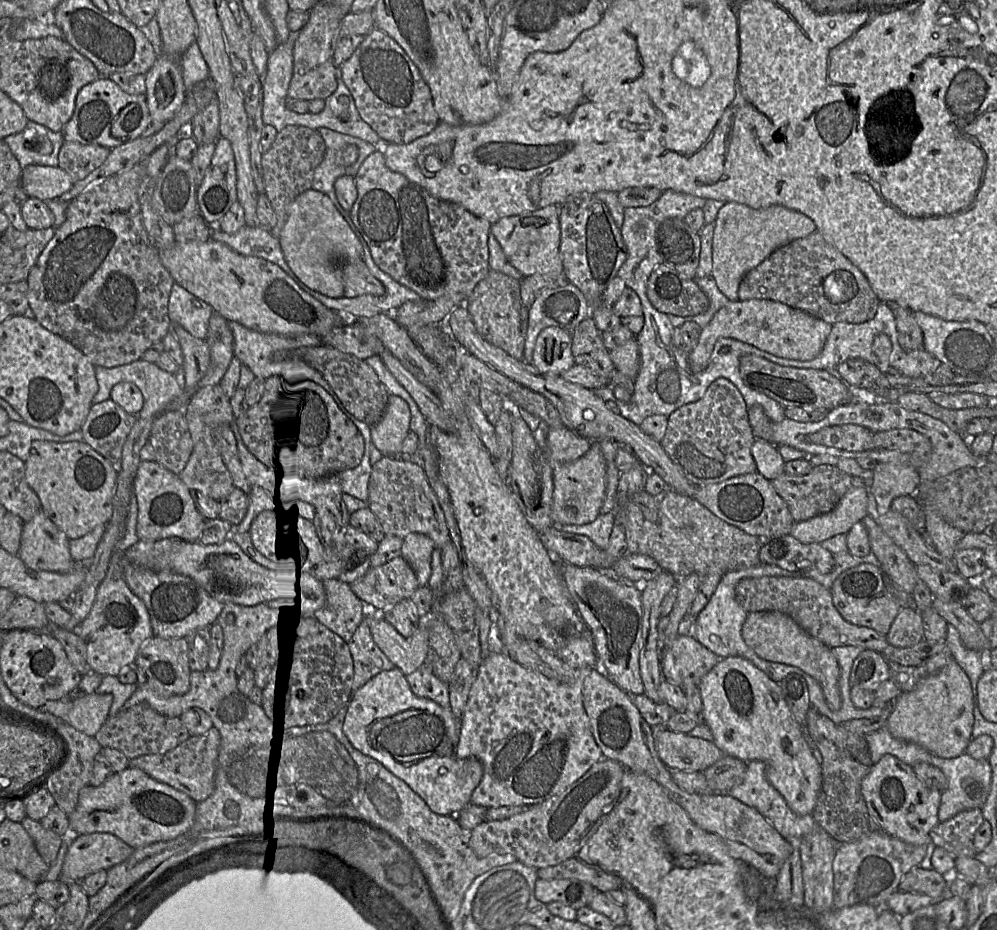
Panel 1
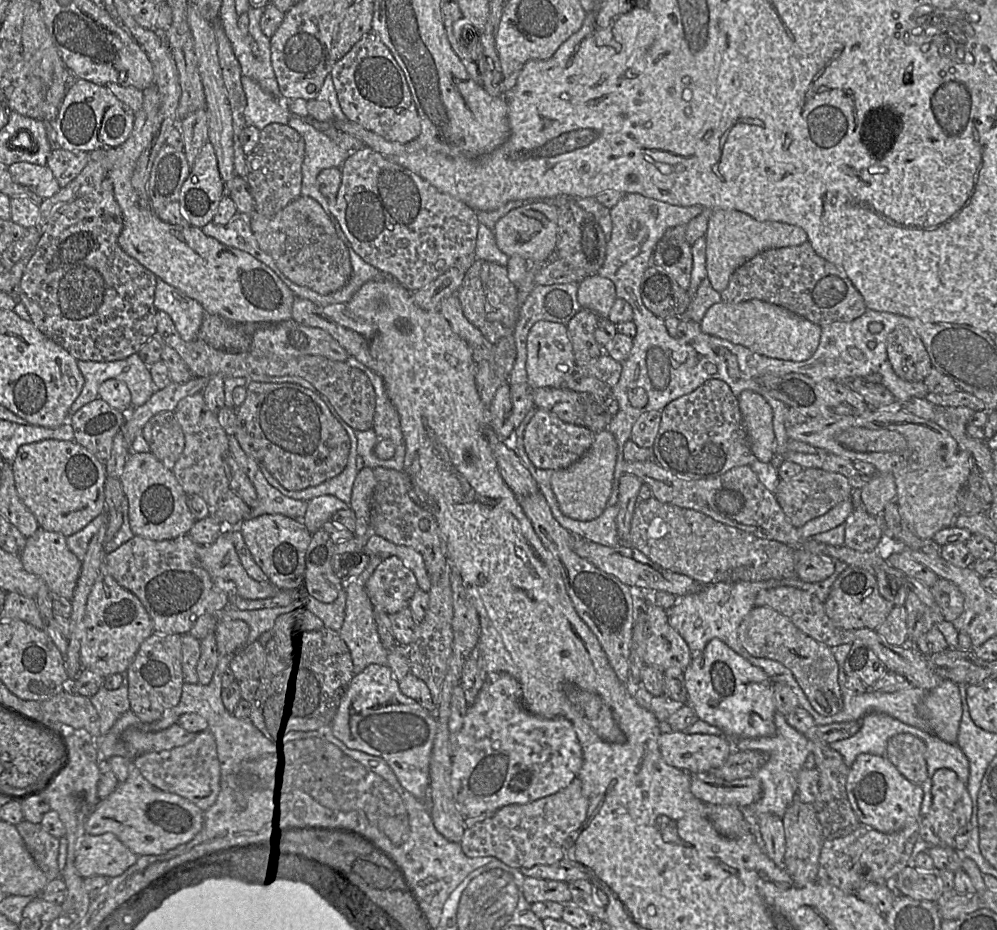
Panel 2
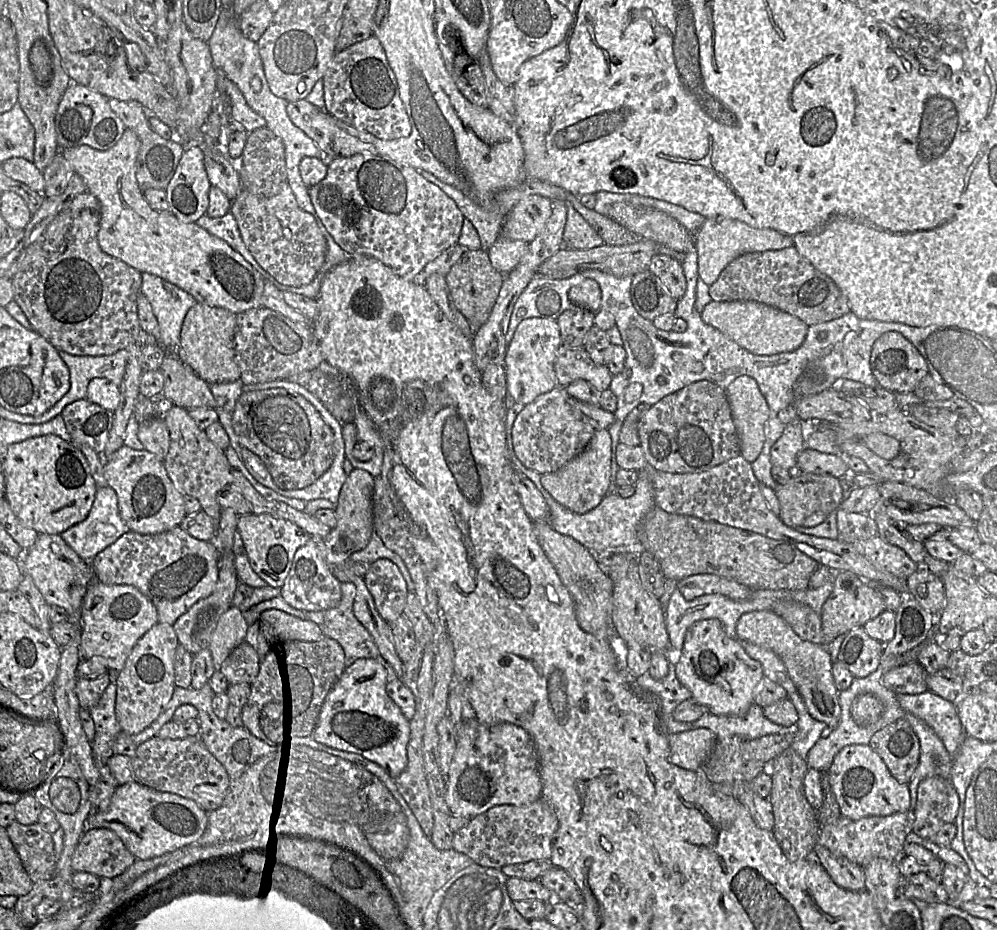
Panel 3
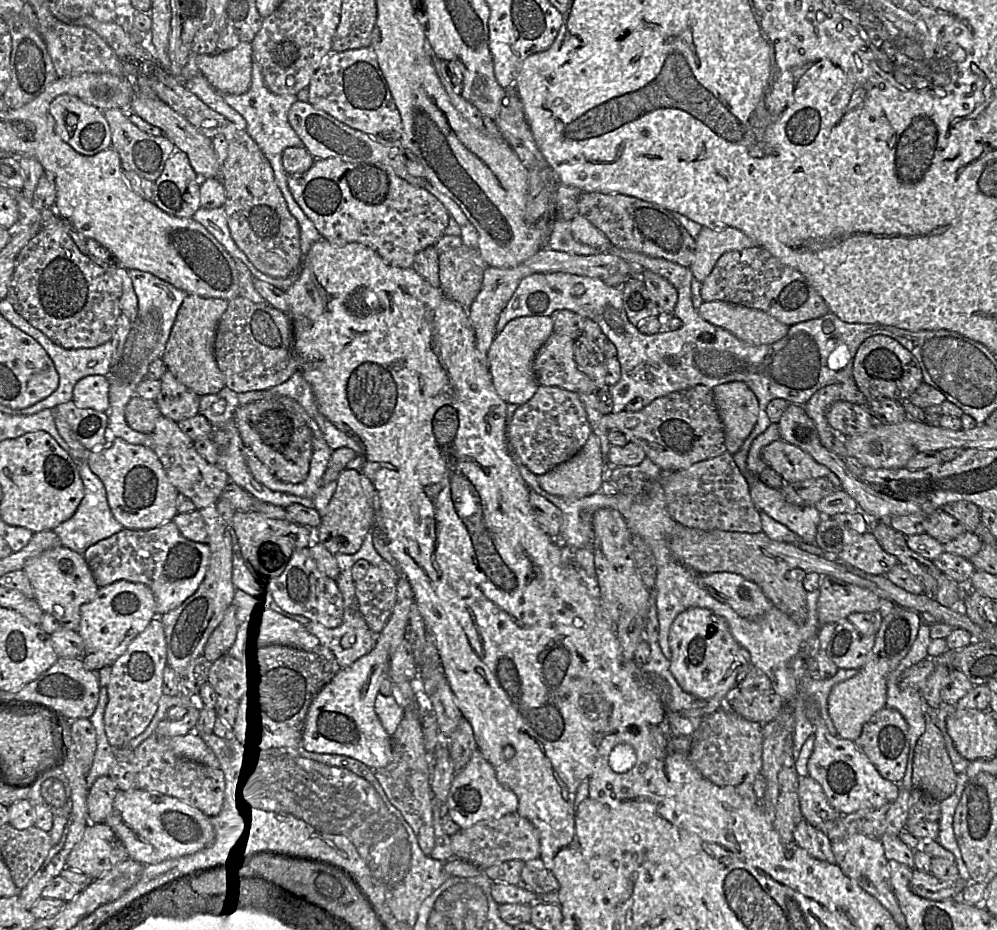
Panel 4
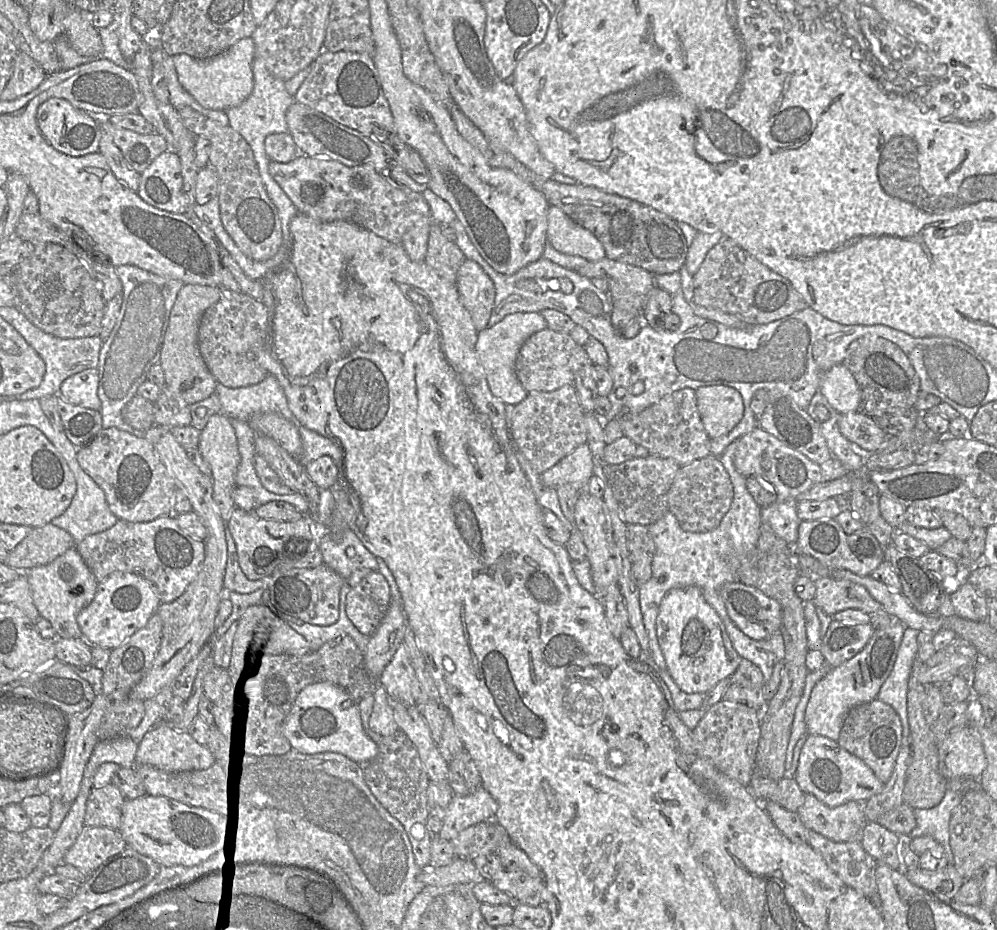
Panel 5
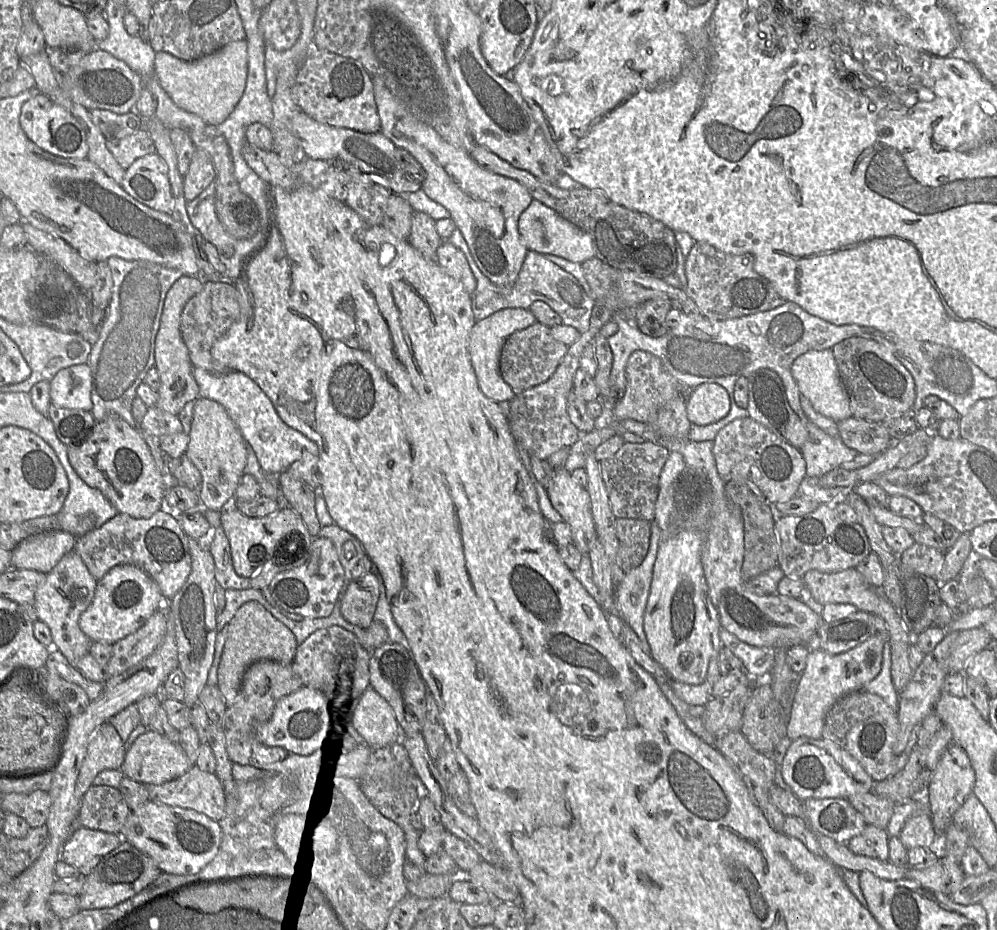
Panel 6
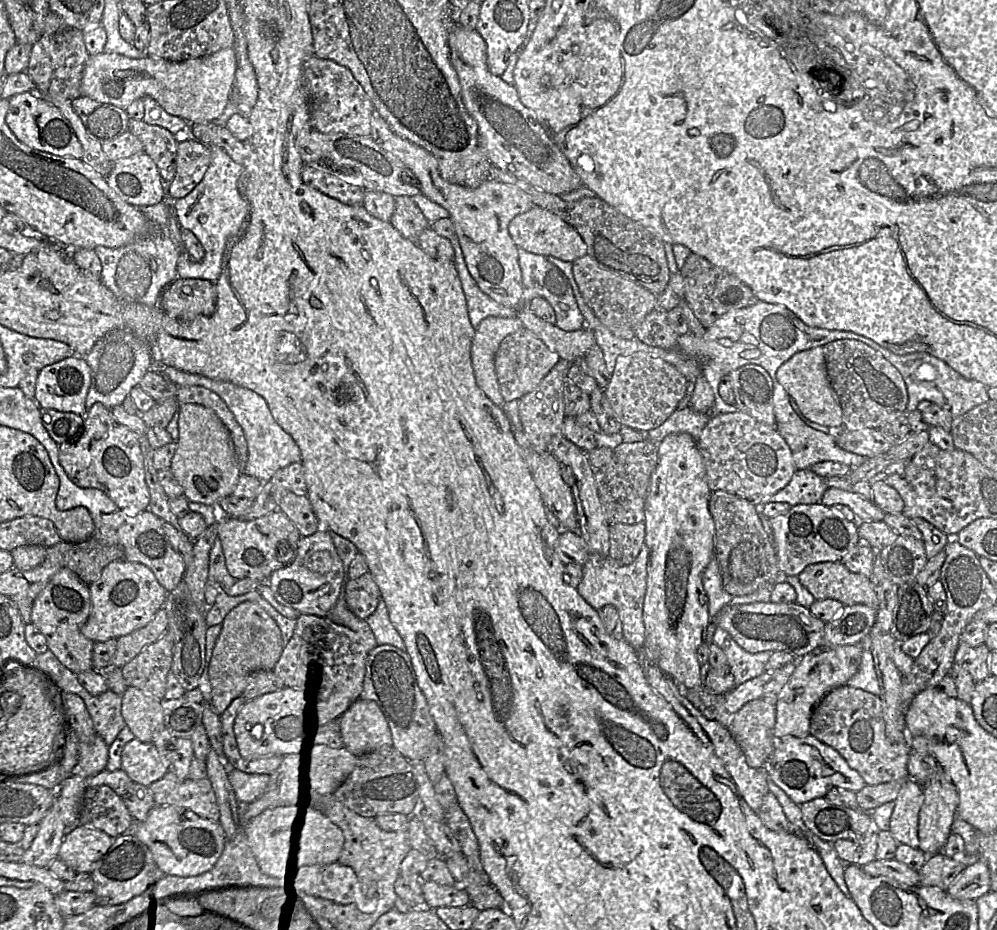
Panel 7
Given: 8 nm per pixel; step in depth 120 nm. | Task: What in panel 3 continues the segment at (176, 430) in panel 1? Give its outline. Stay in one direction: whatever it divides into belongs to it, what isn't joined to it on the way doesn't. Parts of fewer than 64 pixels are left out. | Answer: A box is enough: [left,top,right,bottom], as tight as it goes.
[138,416,170,461]

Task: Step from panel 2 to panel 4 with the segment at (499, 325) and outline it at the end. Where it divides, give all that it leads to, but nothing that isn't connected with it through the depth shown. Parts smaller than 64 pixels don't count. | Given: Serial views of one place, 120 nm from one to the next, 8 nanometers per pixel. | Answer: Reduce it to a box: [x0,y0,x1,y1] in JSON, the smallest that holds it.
[438,244,487,309]

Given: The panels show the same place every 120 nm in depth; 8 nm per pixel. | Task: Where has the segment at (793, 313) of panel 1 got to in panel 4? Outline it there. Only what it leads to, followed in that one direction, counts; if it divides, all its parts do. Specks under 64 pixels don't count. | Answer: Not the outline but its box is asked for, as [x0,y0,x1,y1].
[697,301,790,346]

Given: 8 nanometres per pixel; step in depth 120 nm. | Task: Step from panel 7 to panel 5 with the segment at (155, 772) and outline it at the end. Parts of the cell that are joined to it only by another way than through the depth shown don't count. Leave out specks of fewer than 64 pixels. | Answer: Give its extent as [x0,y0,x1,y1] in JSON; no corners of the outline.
[135,725,216,772]

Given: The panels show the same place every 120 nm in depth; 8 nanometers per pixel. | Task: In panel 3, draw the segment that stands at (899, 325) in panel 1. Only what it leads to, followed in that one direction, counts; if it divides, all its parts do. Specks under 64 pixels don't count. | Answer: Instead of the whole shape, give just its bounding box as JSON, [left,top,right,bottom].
[870,332,929,392]

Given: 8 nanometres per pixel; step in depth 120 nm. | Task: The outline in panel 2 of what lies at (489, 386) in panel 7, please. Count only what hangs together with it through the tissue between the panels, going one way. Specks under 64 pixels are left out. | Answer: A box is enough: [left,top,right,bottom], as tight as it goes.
[527,321,576,389]

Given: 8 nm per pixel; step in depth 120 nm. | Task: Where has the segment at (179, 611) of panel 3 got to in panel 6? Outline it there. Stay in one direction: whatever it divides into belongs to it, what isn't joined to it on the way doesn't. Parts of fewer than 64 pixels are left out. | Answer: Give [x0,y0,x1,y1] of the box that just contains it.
[74,511,191,600]

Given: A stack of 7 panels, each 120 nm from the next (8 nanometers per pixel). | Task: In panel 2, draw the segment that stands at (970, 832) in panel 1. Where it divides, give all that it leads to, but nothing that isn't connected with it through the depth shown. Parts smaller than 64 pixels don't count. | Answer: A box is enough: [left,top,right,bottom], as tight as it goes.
[920,769,972,850]

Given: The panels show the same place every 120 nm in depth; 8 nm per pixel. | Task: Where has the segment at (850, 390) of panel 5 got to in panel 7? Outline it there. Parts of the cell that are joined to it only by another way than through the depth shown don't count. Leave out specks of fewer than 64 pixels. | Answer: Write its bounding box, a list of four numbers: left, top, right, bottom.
[776,347,842,428]

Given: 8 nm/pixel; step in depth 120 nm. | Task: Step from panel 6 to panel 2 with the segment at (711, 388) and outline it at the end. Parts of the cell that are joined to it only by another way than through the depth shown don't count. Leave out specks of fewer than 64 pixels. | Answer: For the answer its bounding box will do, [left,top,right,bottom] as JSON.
[738,390,776,462]

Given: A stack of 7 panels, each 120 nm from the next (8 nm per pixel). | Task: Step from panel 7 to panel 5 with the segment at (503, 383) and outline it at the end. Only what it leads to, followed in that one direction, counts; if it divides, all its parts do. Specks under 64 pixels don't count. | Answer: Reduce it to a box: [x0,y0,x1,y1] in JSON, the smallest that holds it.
[515,328,576,393]

